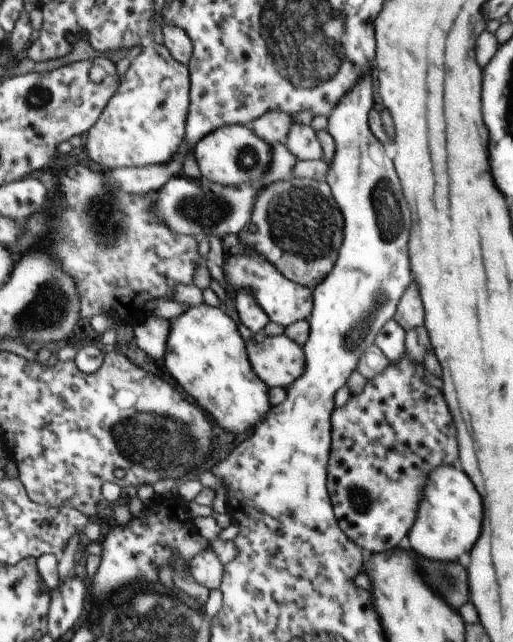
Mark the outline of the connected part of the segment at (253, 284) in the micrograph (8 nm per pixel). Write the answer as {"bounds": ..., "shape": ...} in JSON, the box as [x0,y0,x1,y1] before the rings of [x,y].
{"bounds":[223,250,313,328],"shape":[[[247,250],[242,255],[225,256],[223,270],[229,284],[237,290],[248,289],[254,295],[271,321],[286,328],[295,322],[309,320],[313,309],[313,291],[282,276],[260,253]]]}

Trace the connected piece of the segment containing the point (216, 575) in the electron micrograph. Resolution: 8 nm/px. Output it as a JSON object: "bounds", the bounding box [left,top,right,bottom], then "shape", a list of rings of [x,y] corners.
{"bounds":[189,547,224,590],"shape":[[[208,547],[189,560],[189,576],[191,580],[206,586],[209,590],[218,590],[224,572],[223,562],[216,553]]]}

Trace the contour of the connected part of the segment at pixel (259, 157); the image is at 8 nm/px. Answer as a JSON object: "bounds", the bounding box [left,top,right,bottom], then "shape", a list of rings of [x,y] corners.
{"bounds":[193,125,273,187],"shape":[[[226,125],[201,138],[193,155],[203,180],[233,187],[260,179],[273,161],[270,145],[256,136],[249,125]]]}

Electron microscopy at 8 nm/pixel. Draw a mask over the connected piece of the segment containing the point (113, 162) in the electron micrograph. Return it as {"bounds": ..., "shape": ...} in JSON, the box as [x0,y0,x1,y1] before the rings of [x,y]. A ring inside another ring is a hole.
{"bounds":[84,44,190,171],"shape":[[[144,44],[133,54],[118,90],[84,136],[88,157],[108,171],[168,162],[184,140],[190,87],[189,68],[178,62],[165,44]]]}

